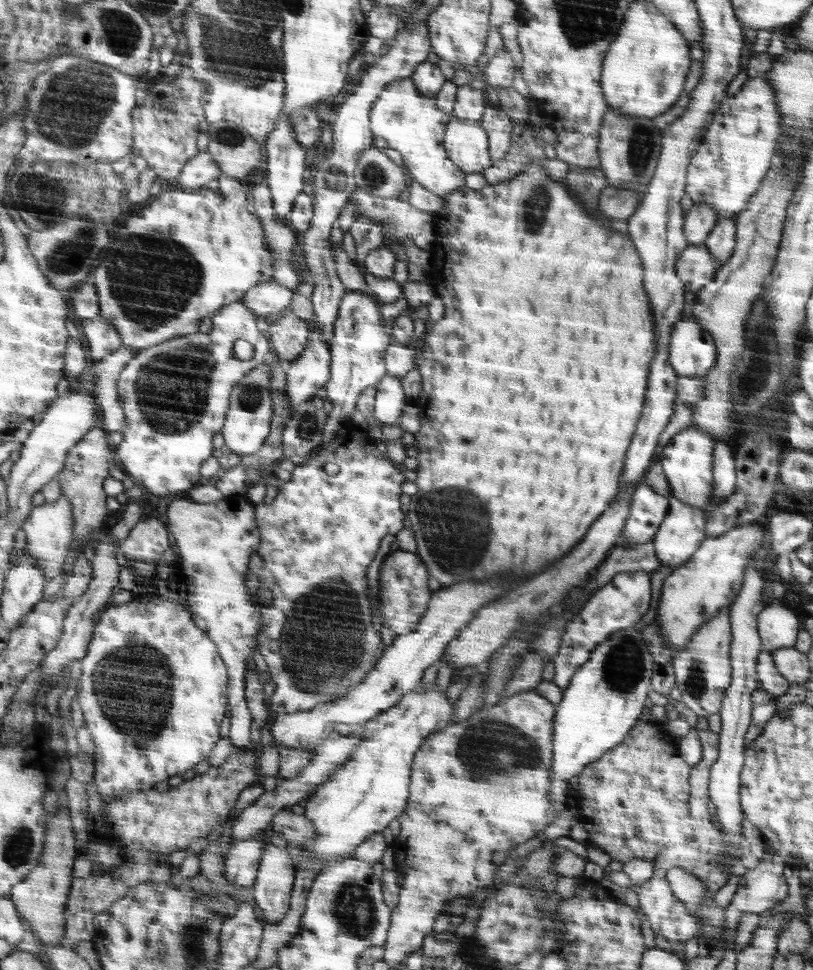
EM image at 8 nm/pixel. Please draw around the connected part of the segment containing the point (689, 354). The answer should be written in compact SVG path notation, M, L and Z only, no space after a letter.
M682 315L670 339L670 366L678 377L702 377L715 368L718 358L718 346L711 332L693 315Z

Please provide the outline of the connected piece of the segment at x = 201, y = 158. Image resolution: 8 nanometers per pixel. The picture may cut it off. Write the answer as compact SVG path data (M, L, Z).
M210 151L201 152L184 167L178 184L186 190L200 190L212 180L219 179L222 174L225 173L214 155Z

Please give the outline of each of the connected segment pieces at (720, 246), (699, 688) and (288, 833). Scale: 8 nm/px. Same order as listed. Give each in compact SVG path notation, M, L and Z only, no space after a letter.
M722 217L722 219L718 219L710 236L703 242L710 251L710 255L714 255L718 268L724 265L726 261L731 260L738 242L737 234L738 223L736 219L734 217Z
M730 605L706 622L691 638L686 650L673 656L675 686L681 690L681 701L700 717L719 714L732 680L730 674L734 668L730 668L730 636L734 635L730 632L731 611L728 608Z
M286 810L276 813L271 825L274 832L282 835L282 838L286 838L290 845L300 848L308 845L318 835L312 822L306 816L288 813Z

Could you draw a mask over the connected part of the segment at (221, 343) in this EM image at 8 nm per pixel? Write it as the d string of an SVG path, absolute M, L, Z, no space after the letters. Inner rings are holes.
M240 301L215 314L214 327L209 334L200 332L188 338L174 338L138 352L118 381L120 404L126 411L127 425L123 430L124 440L116 448L116 456L126 466L129 476L157 497L170 494L180 496L184 492L188 495L192 489L204 484L206 479L200 473L202 462L214 456L214 438L226 426L232 407L232 391L248 371L266 360L270 345L271 342L256 328L255 312ZM238 340L246 340L254 347L254 356L249 360L241 360L236 356L234 346Z

